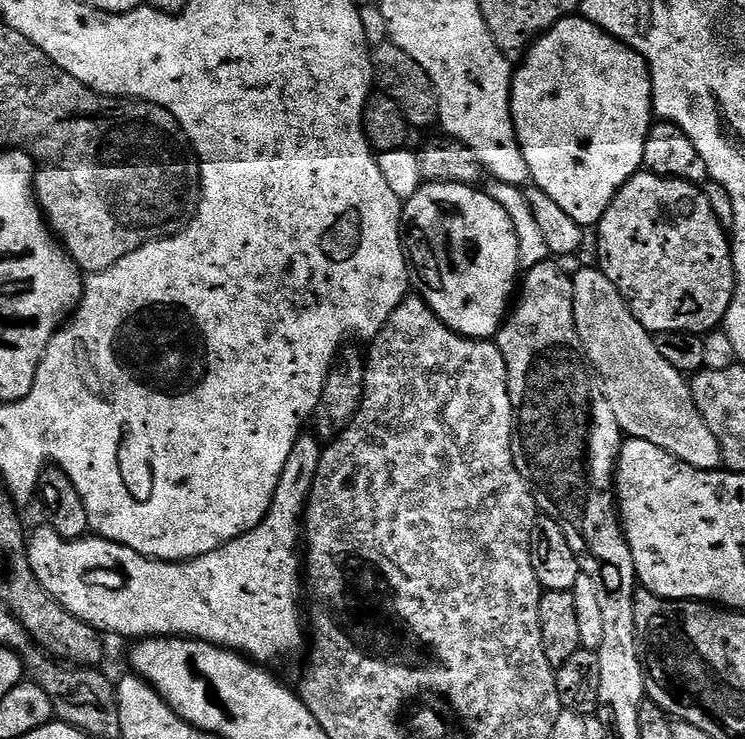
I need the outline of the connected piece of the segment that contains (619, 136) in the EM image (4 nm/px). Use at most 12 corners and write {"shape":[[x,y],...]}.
{"shape":[[583,15],[510,80],[531,183],[599,225],[644,163],[648,61]]}

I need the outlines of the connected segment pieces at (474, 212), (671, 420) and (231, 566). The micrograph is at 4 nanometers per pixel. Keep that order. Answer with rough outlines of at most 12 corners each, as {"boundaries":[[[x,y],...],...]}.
{"boundaries":[[[470,184],[402,204],[410,280],[450,330],[500,331],[510,214]],[[599,267],[572,276],[583,355],[621,433],[707,472],[685,373]],[[302,434],[264,521],[173,562],[109,540],[26,540],[101,634],[183,636],[256,662],[306,644]]]}

